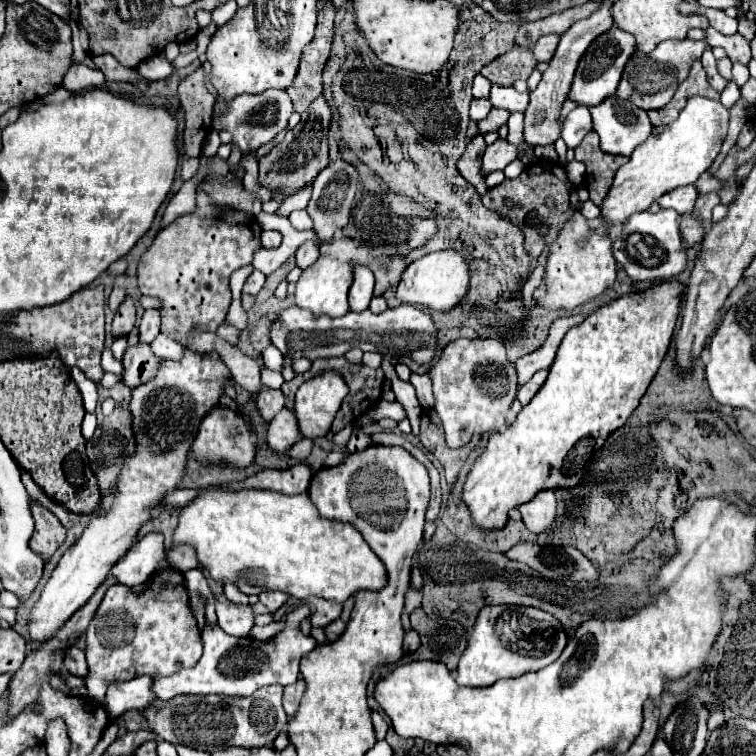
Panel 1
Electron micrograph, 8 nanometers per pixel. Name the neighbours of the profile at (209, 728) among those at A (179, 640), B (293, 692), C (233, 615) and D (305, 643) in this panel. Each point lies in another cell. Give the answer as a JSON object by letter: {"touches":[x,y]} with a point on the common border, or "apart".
{"A":"apart","B":{"touches":[282,703]},"C":"apart","D":{"touches":[221,693]}}

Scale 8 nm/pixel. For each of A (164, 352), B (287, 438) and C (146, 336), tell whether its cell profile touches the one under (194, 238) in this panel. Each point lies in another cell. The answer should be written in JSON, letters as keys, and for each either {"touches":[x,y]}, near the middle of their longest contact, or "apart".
{"A":{"touches":[172,337]},"B":"apart","C":{"touches":[160,318]}}

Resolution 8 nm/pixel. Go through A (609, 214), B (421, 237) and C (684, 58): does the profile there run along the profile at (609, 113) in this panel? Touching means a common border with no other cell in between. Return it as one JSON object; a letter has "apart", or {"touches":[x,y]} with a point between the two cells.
{"A":{"touches":[643,141]},"B":"apart","C":{"touches":[631,102]}}

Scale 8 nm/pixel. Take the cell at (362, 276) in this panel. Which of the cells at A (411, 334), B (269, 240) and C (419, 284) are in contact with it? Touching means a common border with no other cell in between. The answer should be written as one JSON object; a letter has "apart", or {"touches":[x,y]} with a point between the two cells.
{"A":{"touches":[359,312]},"B":"apart","C":"apart"}

